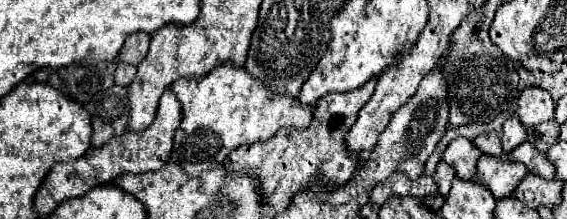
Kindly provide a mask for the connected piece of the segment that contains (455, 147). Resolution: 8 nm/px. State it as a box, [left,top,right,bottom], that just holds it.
[442,138,482,180]

